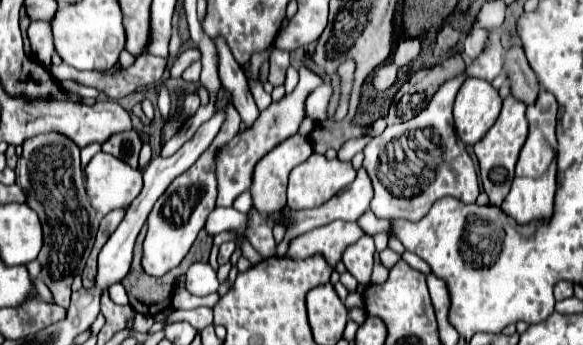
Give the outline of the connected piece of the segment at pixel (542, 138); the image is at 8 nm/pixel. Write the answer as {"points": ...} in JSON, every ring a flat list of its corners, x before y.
{"points":[[540,89,534,105,528,105,526,111,530,133,520,151,520,159,516,165,516,177,512,181,512,189,502,201,502,211,516,219,518,225,526,225,532,221,548,221,554,213,554,195,556,195,556,121,558,121,558,101,550,91]]}

